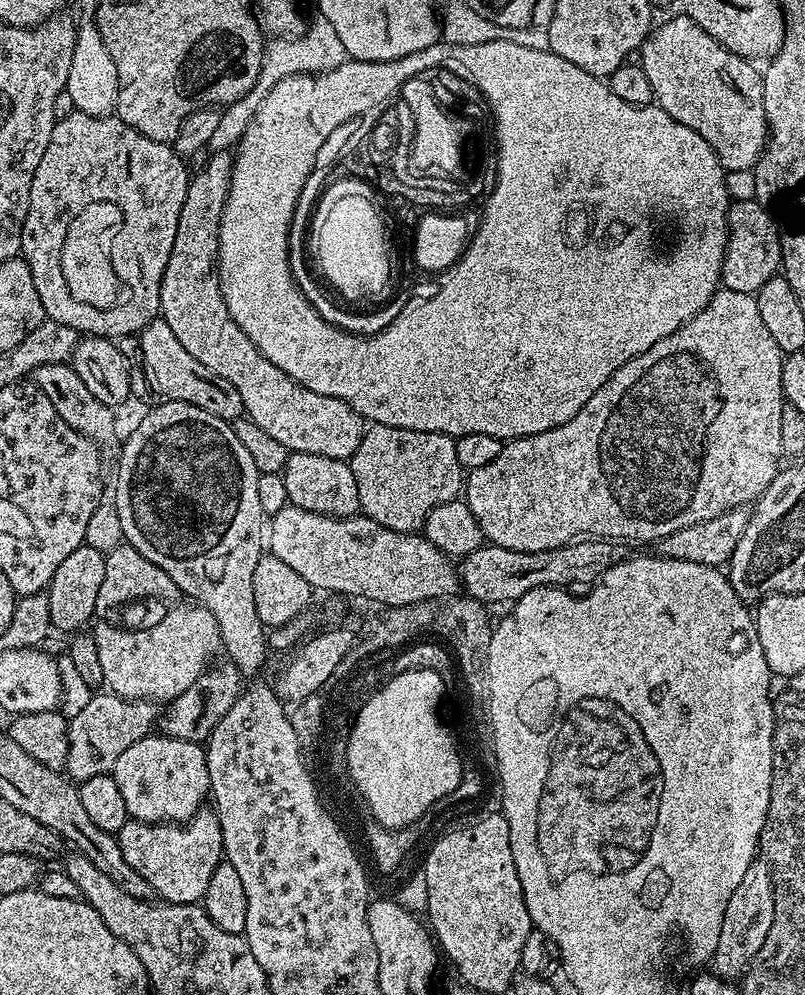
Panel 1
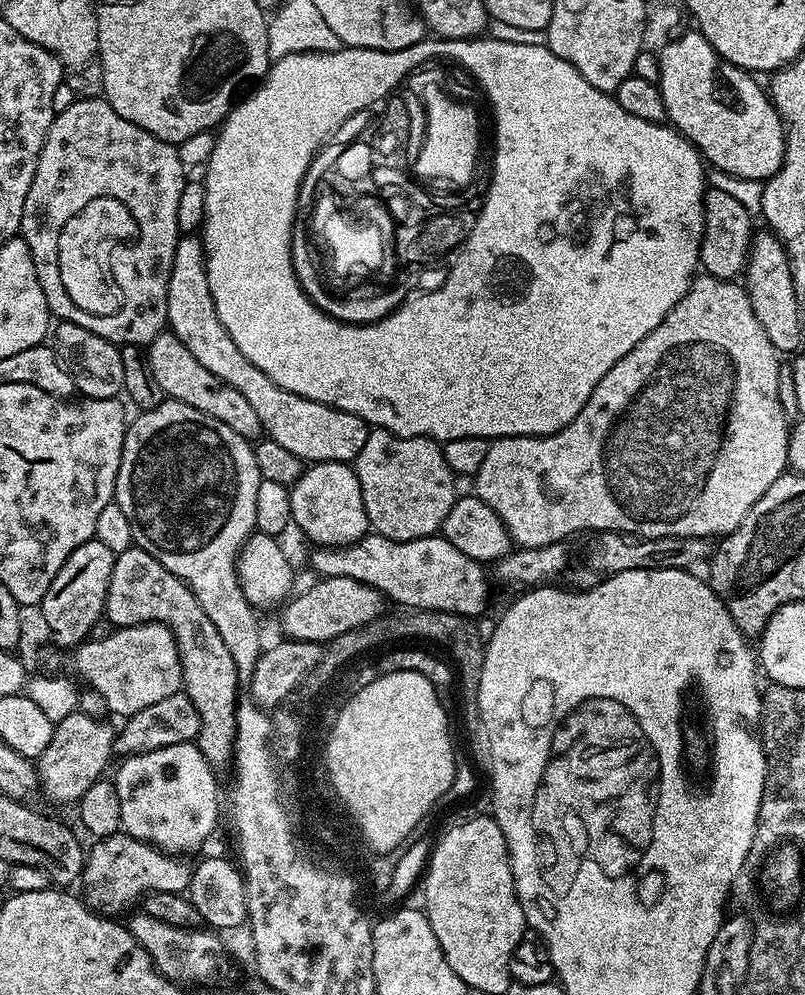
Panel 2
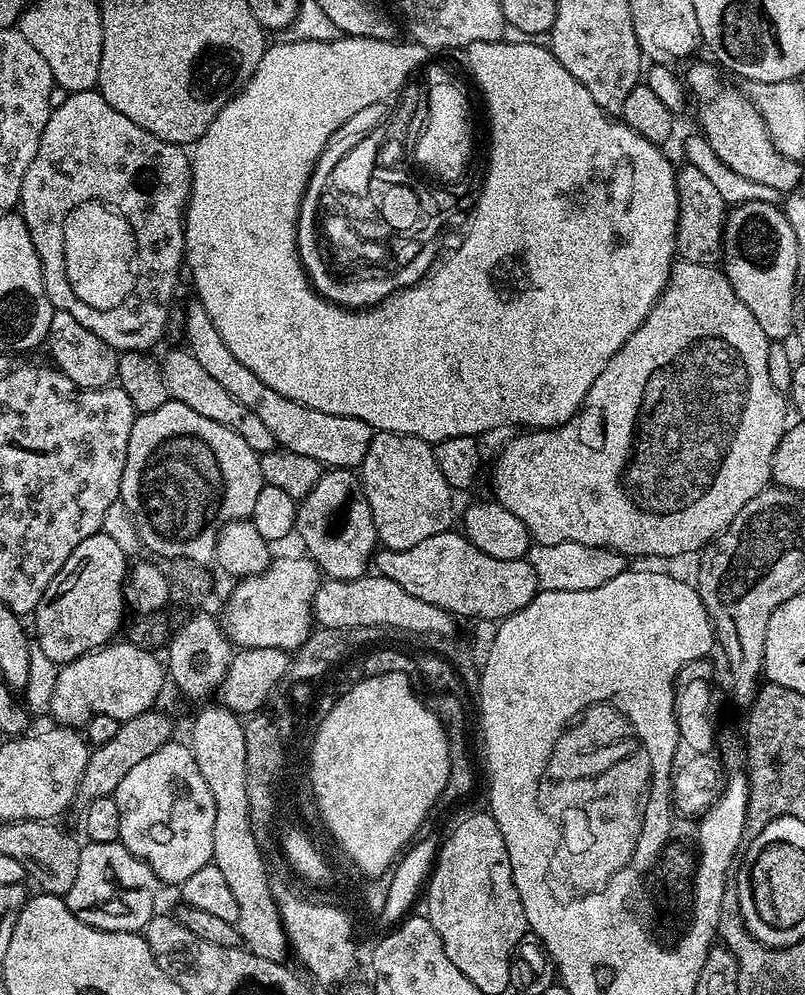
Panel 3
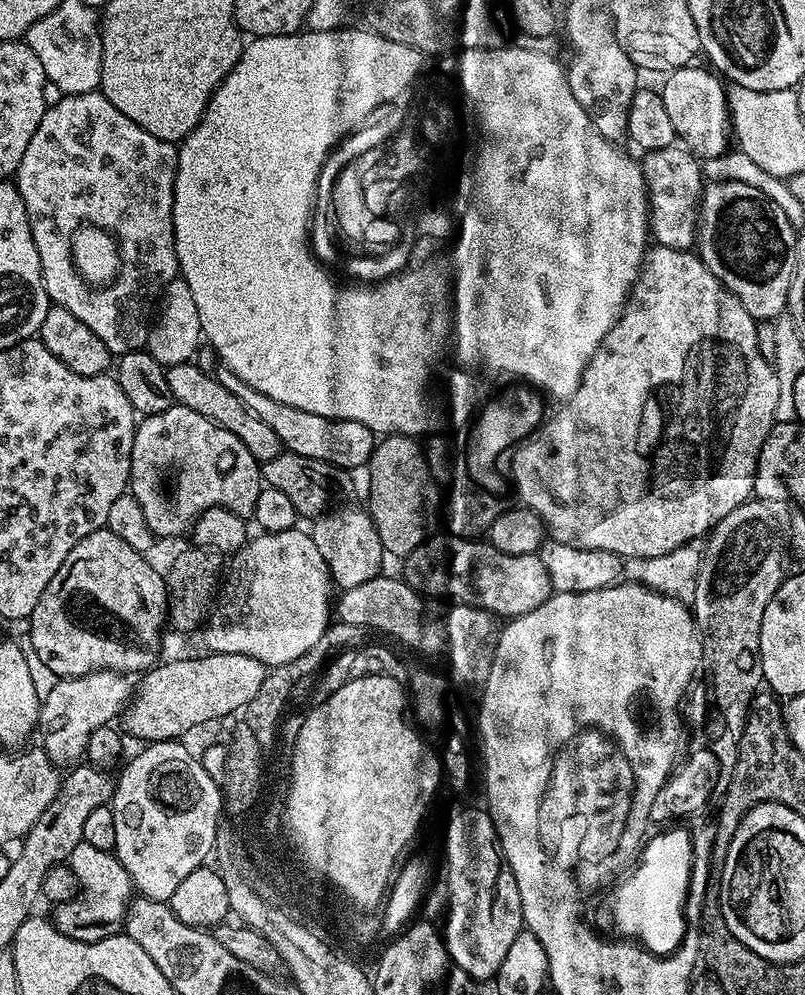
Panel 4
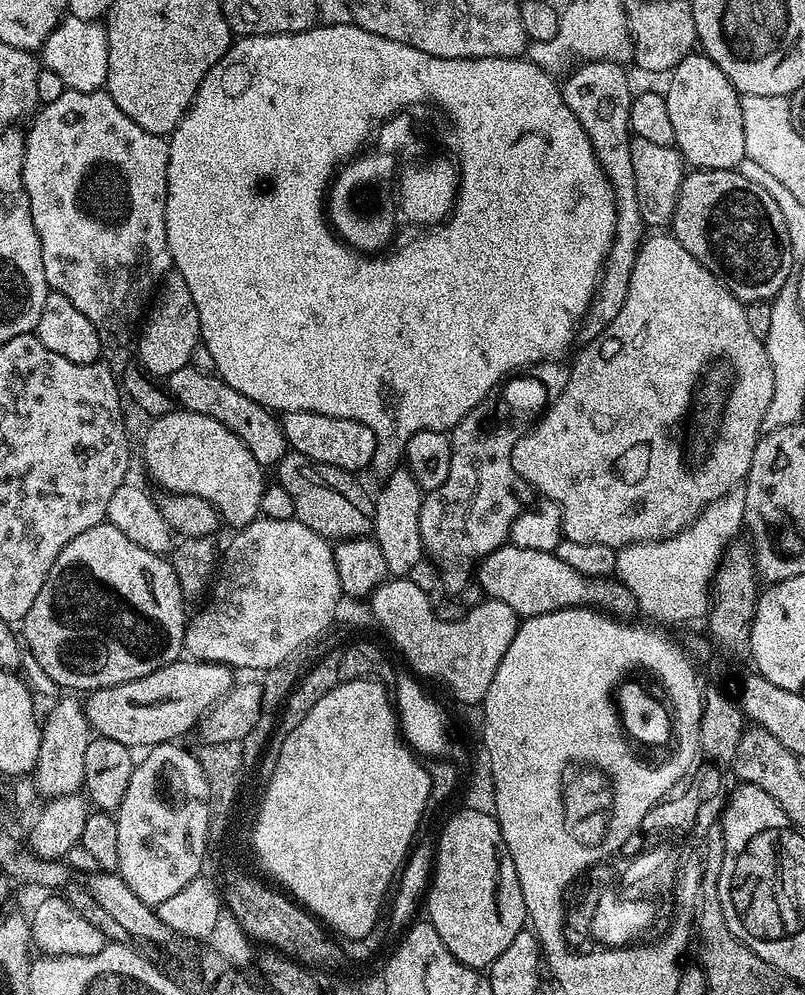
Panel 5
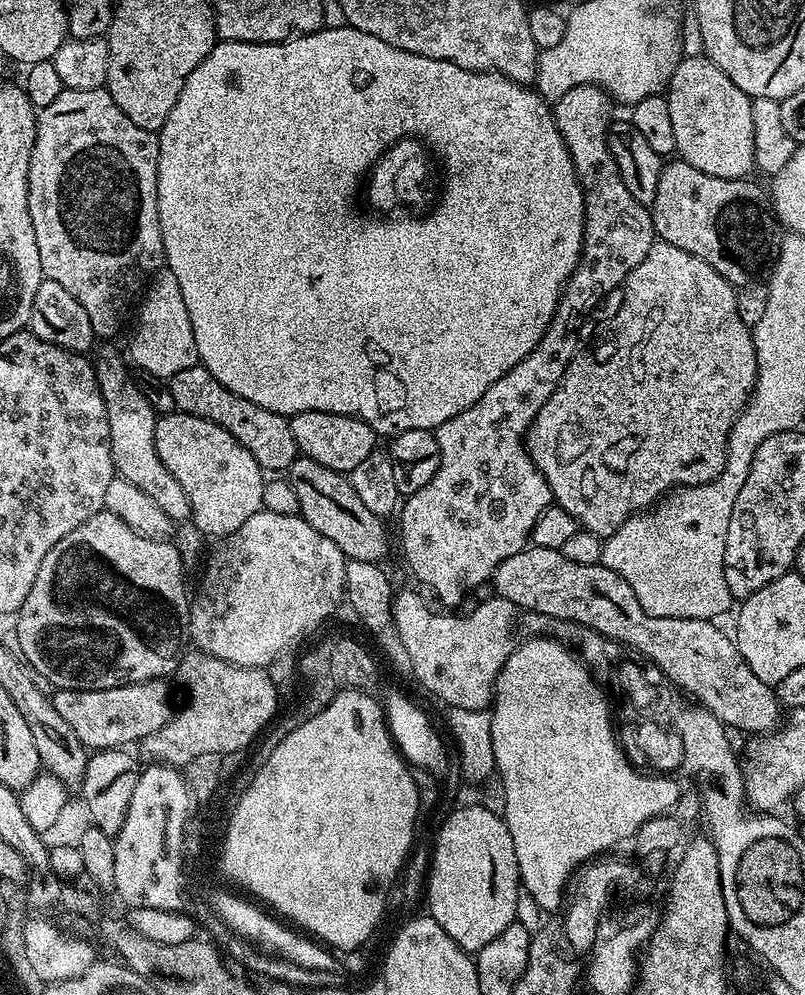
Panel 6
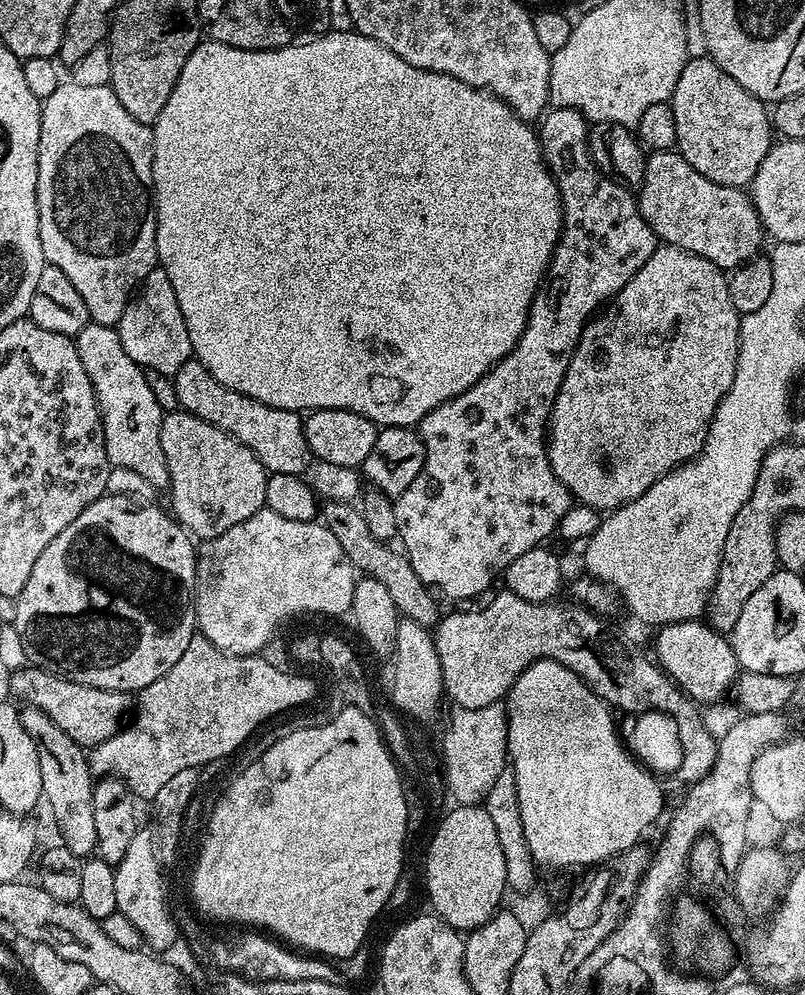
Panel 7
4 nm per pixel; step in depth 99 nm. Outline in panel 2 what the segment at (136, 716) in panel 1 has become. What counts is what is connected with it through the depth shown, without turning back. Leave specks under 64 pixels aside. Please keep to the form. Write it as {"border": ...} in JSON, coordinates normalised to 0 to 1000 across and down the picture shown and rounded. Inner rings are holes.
{"border":[[[96,714],[70,728],[62,750],[47,762],[47,788],[51,793],[55,791],[72,807],[93,809],[102,802],[102,798],[107,798],[107,794],[112,794],[112,790],[117,790],[117,786],[133,777],[129,775],[133,774],[134,767],[142,764],[145,738],[145,733],[138,732],[134,727],[133,723],[118,724]]]}

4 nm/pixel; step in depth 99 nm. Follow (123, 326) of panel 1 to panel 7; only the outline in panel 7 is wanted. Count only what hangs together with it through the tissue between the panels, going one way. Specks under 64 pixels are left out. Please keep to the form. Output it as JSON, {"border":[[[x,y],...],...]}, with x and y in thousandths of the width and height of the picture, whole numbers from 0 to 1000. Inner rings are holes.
{"border":[[[76,82],[72,90],[67,90],[67,94],[62,94],[62,98],[57,98],[50,106],[50,138],[47,139],[47,187],[45,188],[45,202],[47,203],[47,223],[50,224],[50,238],[52,239],[52,255],[56,262],[67,267],[72,267],[72,271],[77,271],[77,275],[82,275],[82,279],[87,279],[92,291],[97,291],[97,295],[102,295],[102,304],[107,304],[107,312],[109,313],[109,321],[113,325],[125,326],[127,328],[148,327],[152,316],[157,312],[159,303],[164,301],[166,294],[173,290],[174,284],[181,279],[181,275],[186,275],[186,271],[195,268],[194,259],[194,210],[189,204],[189,152],[191,151],[191,139],[189,138],[189,130],[185,126],[171,123],[171,119],[153,109],[152,103],[147,103],[147,94],[142,94],[138,86],[97,86],[88,82]]]}

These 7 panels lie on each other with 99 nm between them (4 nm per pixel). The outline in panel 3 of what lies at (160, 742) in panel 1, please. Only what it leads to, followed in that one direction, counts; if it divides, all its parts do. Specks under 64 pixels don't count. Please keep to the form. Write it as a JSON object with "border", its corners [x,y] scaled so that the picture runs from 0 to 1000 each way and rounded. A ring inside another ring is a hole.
{"border":[[[219,747],[202,748],[186,758],[186,762],[171,766],[171,770],[166,770],[161,778],[147,786],[147,794],[142,797],[149,819],[148,847],[154,848],[161,858],[181,866],[186,874],[191,874],[195,884],[215,890],[229,888],[236,878],[263,867],[266,854],[266,802],[261,798],[261,790],[256,790],[251,777],[246,775],[246,766],[241,766],[237,751],[232,747]]]}

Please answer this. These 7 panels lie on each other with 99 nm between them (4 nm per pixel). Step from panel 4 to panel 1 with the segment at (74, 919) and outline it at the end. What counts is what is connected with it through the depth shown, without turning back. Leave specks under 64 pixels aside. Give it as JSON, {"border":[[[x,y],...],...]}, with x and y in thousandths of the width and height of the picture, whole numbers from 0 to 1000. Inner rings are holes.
{"border":[[[251,810],[234,824],[222,828],[183,828],[175,824],[160,822],[147,837],[147,843],[152,850],[152,858],[157,866],[176,878],[194,891],[194,899],[200,906],[211,909],[248,909],[256,898],[256,890],[261,887],[261,881],[266,874],[278,864],[278,851],[276,850],[276,830],[271,826],[267,815],[262,811]]]}

